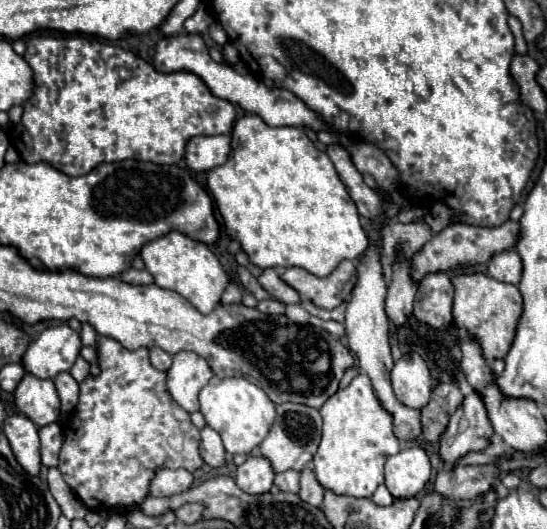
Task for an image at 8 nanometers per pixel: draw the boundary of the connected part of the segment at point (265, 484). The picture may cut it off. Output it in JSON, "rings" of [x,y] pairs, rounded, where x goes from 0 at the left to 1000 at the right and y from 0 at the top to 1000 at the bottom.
{"rings":[[[459,860],[452,864],[452,871],[433,883],[433,898],[430,898],[430,913],[459,936],[470,932],[488,932],[499,917],[499,883],[492,875],[492,868],[484,868],[481,860]]]}

